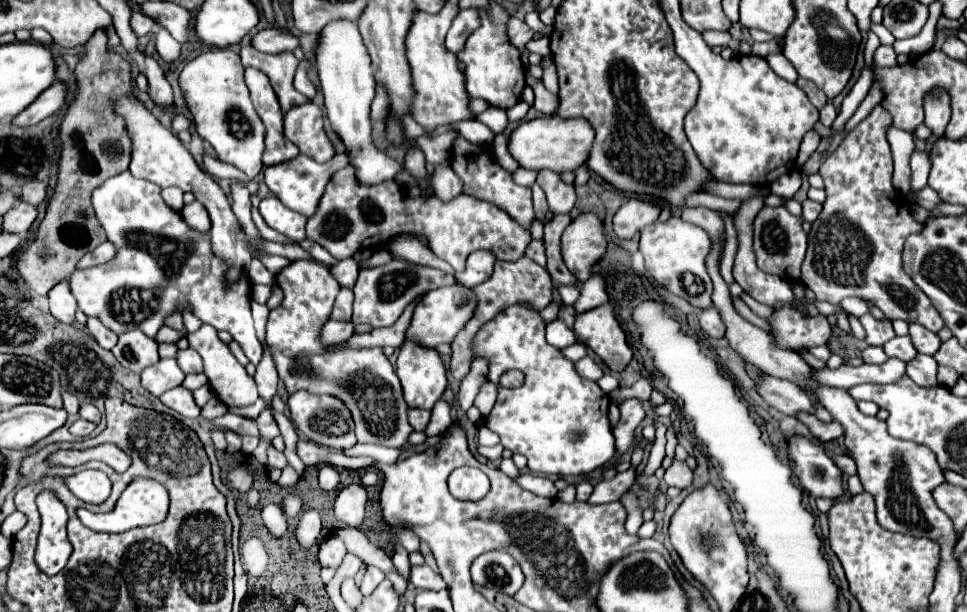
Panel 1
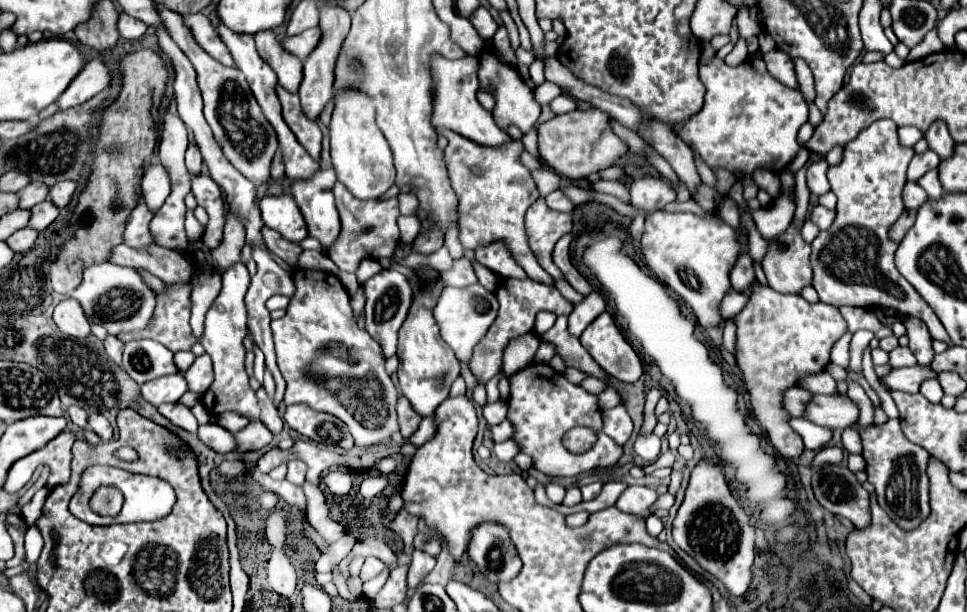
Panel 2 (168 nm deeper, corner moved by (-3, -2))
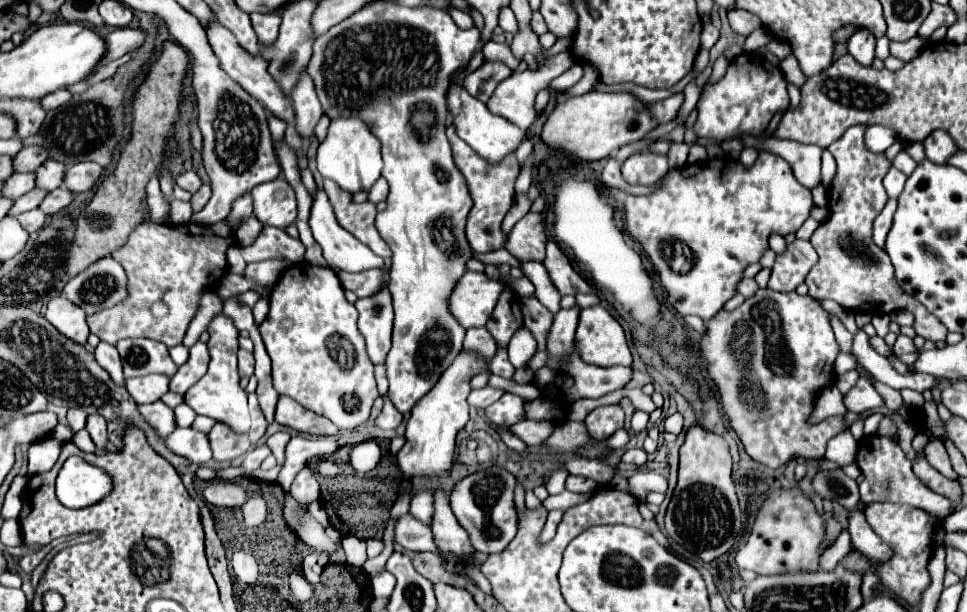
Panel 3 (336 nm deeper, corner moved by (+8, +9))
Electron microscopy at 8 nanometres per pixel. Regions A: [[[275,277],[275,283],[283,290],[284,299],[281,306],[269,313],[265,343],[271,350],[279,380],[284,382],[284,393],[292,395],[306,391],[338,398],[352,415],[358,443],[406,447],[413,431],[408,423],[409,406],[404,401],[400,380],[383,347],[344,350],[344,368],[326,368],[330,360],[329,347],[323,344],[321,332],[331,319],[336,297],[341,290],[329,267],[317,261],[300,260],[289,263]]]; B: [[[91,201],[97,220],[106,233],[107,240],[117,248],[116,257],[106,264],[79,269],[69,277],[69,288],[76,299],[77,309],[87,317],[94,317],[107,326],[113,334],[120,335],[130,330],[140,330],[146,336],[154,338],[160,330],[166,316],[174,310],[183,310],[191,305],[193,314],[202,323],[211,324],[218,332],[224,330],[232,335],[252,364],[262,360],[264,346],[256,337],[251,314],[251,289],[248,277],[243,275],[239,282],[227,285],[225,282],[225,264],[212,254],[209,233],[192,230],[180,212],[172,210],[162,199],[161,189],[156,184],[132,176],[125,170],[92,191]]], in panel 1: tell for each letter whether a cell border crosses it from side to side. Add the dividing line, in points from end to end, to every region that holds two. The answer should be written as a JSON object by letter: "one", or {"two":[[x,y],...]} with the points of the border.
{"A":"one","B":"one"}

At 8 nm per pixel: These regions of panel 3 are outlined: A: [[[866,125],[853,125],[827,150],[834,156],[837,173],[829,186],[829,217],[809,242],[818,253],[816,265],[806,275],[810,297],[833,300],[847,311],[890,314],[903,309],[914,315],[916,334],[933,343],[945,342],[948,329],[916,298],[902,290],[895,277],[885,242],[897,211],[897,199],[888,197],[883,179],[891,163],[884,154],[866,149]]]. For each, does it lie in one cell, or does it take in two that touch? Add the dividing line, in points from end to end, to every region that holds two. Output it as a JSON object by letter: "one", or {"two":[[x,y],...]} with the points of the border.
{"A":{"two":[[889,198],[873,219],[872,224],[872,240],[876,245],[884,248]]}}

